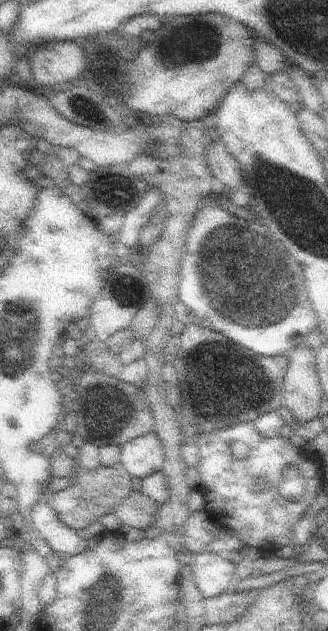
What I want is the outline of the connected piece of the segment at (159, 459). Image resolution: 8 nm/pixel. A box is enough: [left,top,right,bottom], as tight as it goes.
[120,430,164,480]

